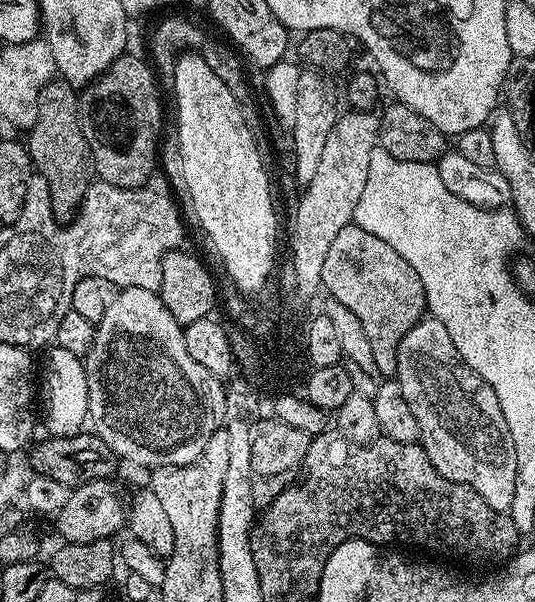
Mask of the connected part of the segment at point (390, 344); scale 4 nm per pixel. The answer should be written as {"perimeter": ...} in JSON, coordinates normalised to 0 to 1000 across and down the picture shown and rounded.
{"perimeter":[[[656,370],[617,405],[613,425],[606,429],[600,478],[611,480],[622,498],[643,503],[643,510],[673,530],[673,543],[680,543],[680,556],[688,556],[688,570],[695,570],[703,610],[710,610],[716,628],[735,628],[744,618],[740,590],[748,563],[755,563],[798,518],[793,477],[770,437],[733,417],[718,397]]]}

